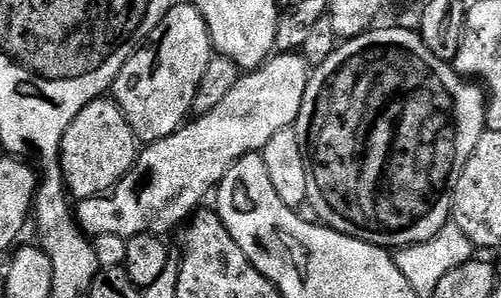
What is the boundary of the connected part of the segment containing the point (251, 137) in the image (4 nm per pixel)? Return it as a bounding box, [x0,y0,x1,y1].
[74,52,310,239]

